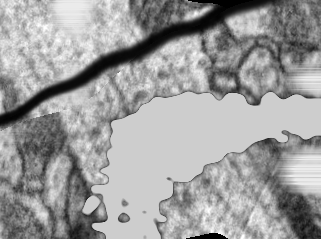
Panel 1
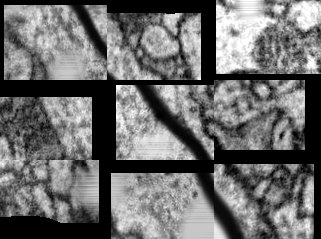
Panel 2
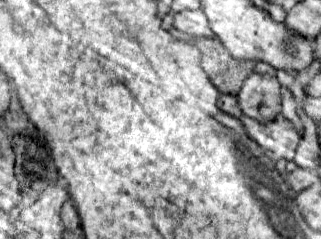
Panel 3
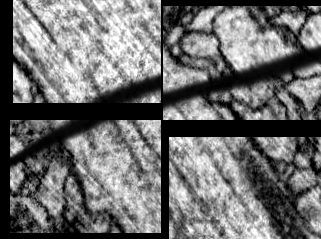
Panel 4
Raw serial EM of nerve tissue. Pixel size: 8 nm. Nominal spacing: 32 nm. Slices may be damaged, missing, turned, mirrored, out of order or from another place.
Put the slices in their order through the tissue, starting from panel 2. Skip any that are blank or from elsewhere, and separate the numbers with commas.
2, 1, 4, 3

